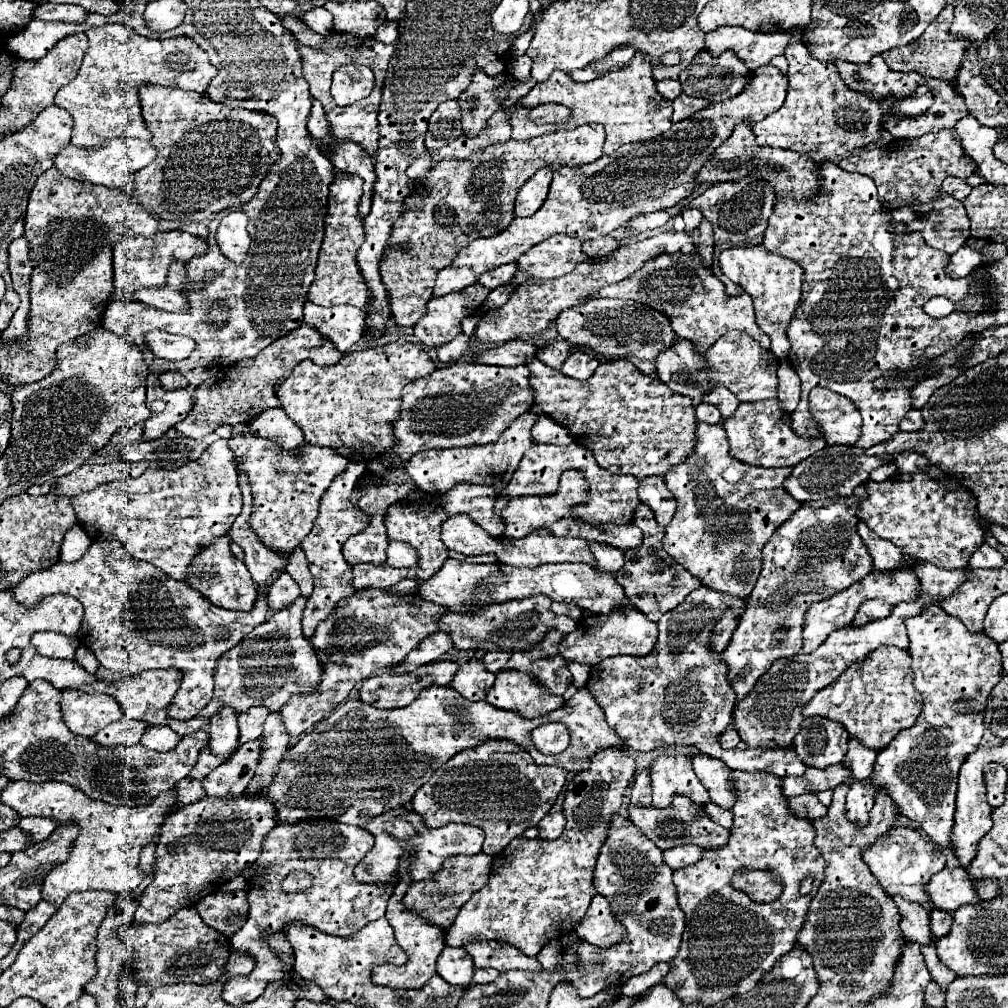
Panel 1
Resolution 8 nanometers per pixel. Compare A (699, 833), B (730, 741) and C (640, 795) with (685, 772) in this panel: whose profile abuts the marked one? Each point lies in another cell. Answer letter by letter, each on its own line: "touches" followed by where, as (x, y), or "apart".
A: touches (674, 798)
B: apart
C: touches (651, 786)

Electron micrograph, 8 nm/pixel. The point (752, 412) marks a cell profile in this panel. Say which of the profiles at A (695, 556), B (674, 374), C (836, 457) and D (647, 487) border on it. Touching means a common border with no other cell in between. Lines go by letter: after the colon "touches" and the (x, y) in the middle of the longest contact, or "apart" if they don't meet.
A: touches (743, 461)
B: touches (758, 401)
C: touches (810, 455)
D: apart

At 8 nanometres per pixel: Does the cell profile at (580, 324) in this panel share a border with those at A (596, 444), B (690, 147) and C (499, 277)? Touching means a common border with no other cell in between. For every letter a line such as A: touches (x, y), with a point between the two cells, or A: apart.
A: touches (612, 359)
B: apart
C: apart

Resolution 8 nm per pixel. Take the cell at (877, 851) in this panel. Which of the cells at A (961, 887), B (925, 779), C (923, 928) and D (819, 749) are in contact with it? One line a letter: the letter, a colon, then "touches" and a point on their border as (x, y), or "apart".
A: touches (928, 881)
B: touches (929, 838)
C: touches (909, 899)
D: apart

